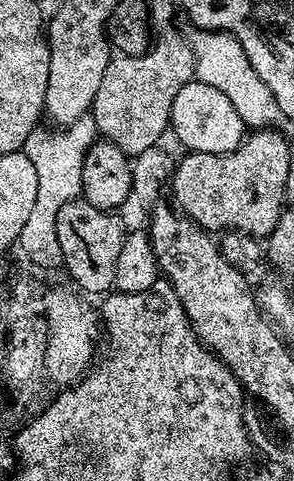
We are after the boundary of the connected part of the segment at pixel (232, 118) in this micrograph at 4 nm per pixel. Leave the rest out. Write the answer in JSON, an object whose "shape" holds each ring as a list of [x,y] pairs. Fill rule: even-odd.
{"shape":[[[196,78],[183,85],[175,94],[169,111],[171,132],[189,152],[227,154],[241,145],[247,135],[245,123],[239,118],[235,106],[215,86],[207,86]]]}

